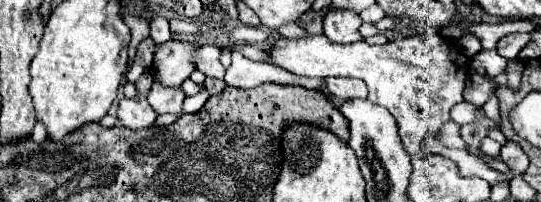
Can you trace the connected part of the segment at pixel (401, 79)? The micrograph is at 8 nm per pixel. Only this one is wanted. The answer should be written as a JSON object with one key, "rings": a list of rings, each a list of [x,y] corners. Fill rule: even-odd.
{"rings":[[[425,33],[425,35],[407,37],[407,39],[397,39],[397,41],[389,41],[385,45],[369,45],[367,41],[337,45],[337,43],[329,43],[329,39],[325,39],[325,35],[309,35],[309,37],[301,37],[301,39],[281,37],[275,41],[275,45],[271,49],[267,49],[267,57],[269,57],[271,65],[281,67],[293,75],[303,75],[303,77],[359,77],[359,79],[363,79],[369,87],[367,101],[385,107],[395,117],[399,137],[403,141],[403,149],[411,157],[425,155],[421,143],[423,143],[423,137],[427,137],[433,153],[439,153],[439,155],[453,159],[459,168],[460,175],[481,177],[489,185],[503,181],[495,169],[491,169],[487,163],[483,163],[479,157],[469,154],[467,150],[447,149],[441,143],[433,141],[433,135],[440,130],[445,121],[449,121],[451,107],[463,101],[463,89],[465,89],[465,83],[469,77],[469,73],[467,73],[469,71],[469,59],[459,53],[459,47],[455,43],[445,41],[439,33]]]}

